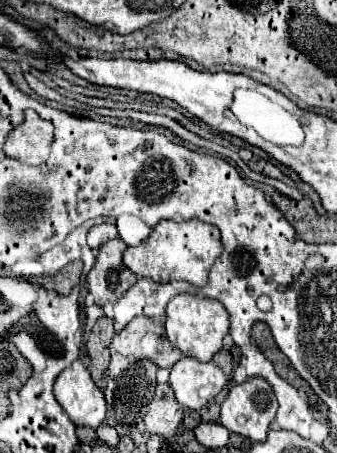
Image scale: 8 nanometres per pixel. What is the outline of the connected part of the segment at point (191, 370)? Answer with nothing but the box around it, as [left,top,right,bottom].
[171,357,227,409]

